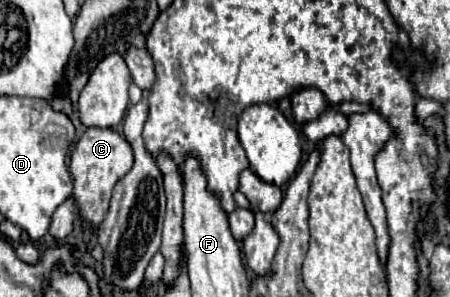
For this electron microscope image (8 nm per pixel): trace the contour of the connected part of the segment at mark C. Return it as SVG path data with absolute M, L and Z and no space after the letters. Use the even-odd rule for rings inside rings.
M88 128L72 152L72 178L74 178L74 198L80 208L80 216L86 220L86 228L98 228L108 212L110 196L114 184L132 168L132 148L128 140L116 128Z

